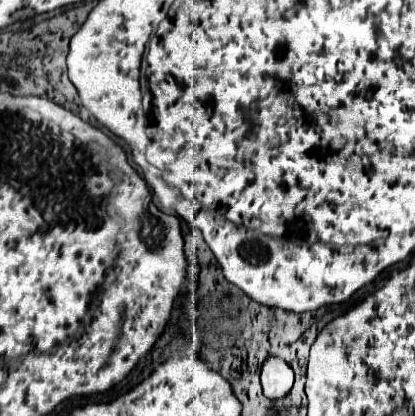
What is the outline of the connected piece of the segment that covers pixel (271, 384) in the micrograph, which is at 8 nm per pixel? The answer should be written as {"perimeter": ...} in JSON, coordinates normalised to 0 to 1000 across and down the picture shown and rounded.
{"perimeter":[[[648,856],[629,880],[629,928],[634,947],[653,962],[692,952],[706,928],[701,880],[672,856]]]}

